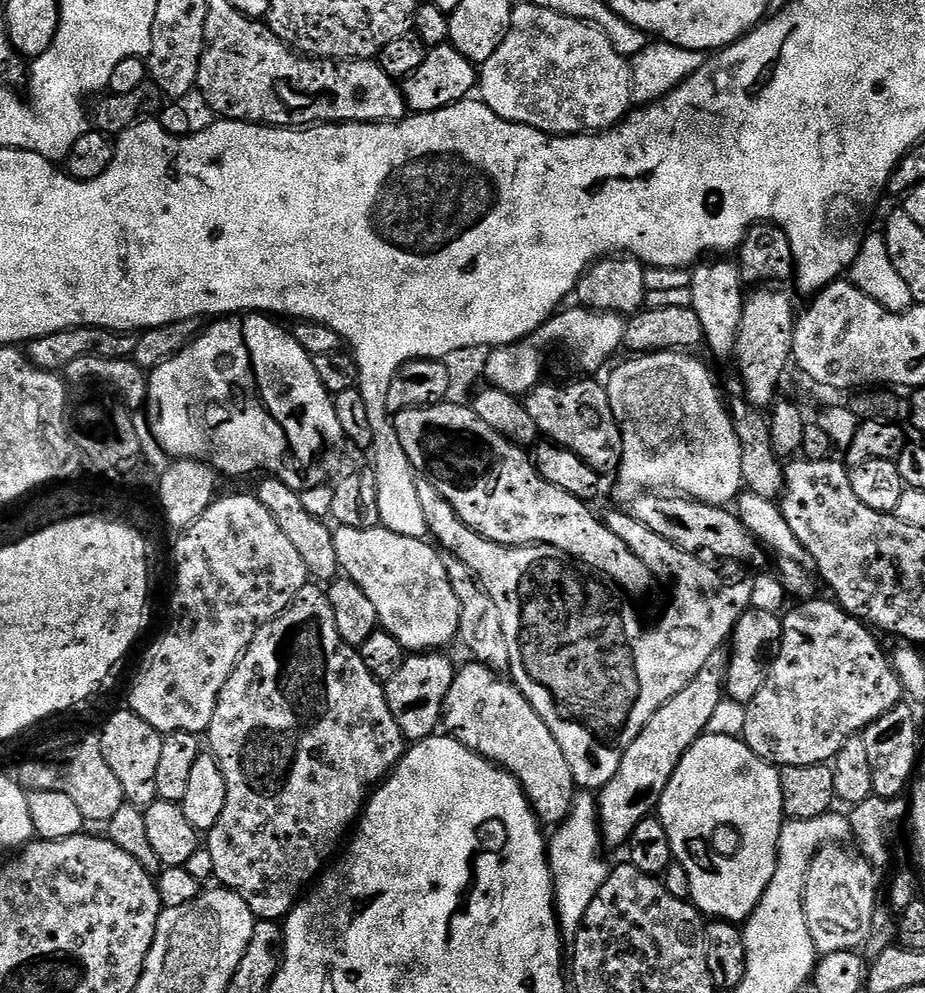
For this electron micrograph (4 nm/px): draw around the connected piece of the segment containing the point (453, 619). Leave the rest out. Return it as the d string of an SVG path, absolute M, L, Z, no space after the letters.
M383 526L370 530L337 527L332 534L332 548L347 579L353 580L374 606L379 627L398 638L400 645L409 653L444 650L451 640L457 639L460 607L448 581L445 563L440 562L437 549L427 539L402 538L402 534L394 534Z

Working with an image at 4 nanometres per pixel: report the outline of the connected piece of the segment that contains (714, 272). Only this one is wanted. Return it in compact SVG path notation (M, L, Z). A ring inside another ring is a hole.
M716 258L713 264L701 263L691 269L692 287L690 289L690 307L698 314L702 322L704 344L718 359L724 360L736 351L738 322L742 322L742 310L746 299L746 285L740 278L740 269L731 259Z

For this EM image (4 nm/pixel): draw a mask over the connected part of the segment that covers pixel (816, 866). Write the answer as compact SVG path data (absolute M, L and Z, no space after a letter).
M825 846L816 853L815 858L810 862L810 870L806 874L806 886L804 887L804 913L806 914L806 930L810 930L810 938L814 938L814 946L820 956L834 954L835 952L855 952L863 949L866 938L870 934L870 918L874 918L878 901L876 895L880 892L880 884L876 881L877 869L873 868L866 857L857 854L855 851L843 852L840 846Z

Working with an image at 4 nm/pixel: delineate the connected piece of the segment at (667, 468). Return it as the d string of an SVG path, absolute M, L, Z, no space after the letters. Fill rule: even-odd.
M684 350L675 352L653 352L651 354L640 354L635 358L628 358L625 364L620 364L612 372L612 377L606 380L608 397L610 398L610 410L614 410L614 418L620 427L622 434L622 462L618 469L621 476L632 490L667 490L672 494L686 496L690 500L700 500L704 504L717 506L728 506L739 497L744 488L742 478L742 446L738 442L738 434L734 434L732 420L728 417L725 401L720 401L720 392L716 389L716 380L708 373L708 368L700 360L695 360L695 355Z

